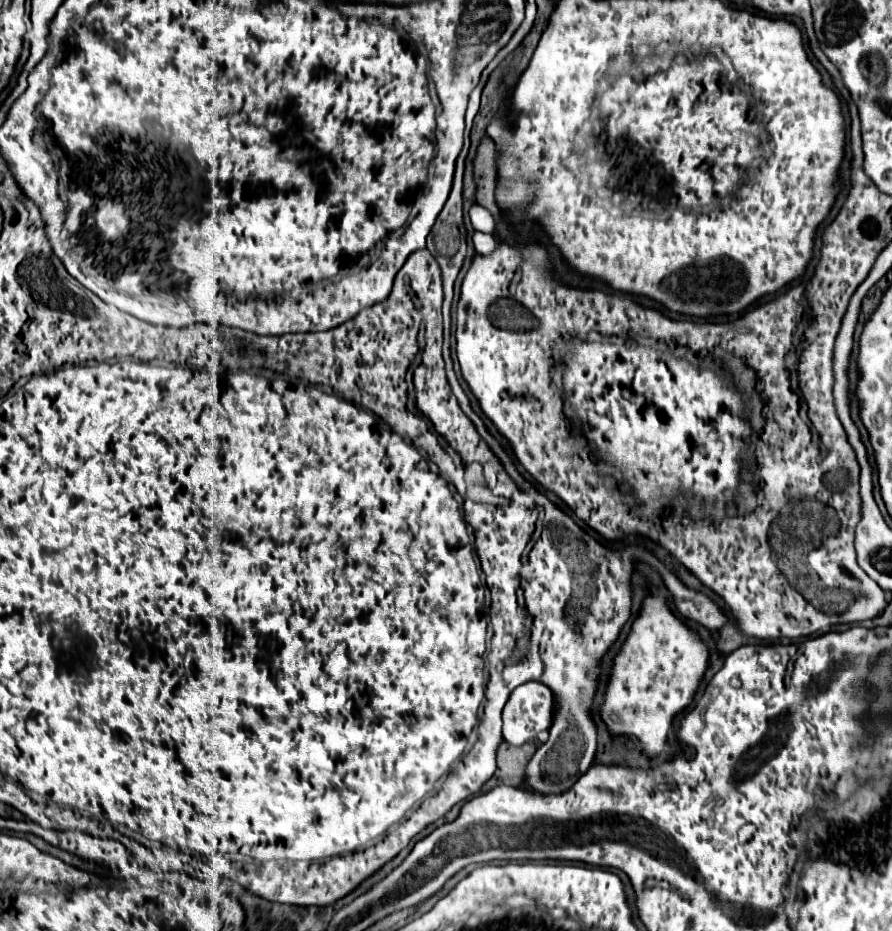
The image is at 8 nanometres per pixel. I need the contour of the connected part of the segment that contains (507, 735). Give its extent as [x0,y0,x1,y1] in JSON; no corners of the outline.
[504,683,554,747]

